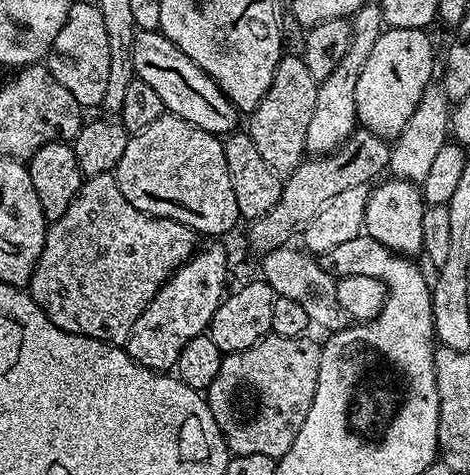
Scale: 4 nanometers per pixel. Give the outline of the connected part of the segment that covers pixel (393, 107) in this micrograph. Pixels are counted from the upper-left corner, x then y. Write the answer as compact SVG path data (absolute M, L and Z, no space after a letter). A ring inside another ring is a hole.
M387 28L373 44L373 52L357 79L357 122L379 138L394 140L409 124L413 110L421 104L427 86L437 74L437 50L427 30Z

